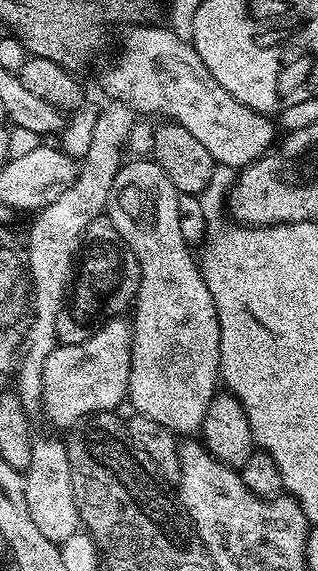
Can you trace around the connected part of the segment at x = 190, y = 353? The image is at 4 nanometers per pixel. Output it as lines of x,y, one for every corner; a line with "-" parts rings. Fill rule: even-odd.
132,159
124,163
117,175
114,177
114,183
110,187
110,195
108,196
108,207
106,216
112,225
118,231
120,238
126,243
126,247
134,255
134,259
138,259
138,267
140,268
140,286
136,292
136,300
134,302
134,312
130,317
132,326
132,350
130,351
130,379
128,380
127,400
132,401
132,405
139,416
146,419
154,419
154,423
162,423
162,427
166,427
171,433
177,435
192,435
199,430
200,425
204,422
206,415
206,407
210,407
210,399
218,391
218,382
220,376
220,328
218,327
218,311
214,299
210,295
210,291
204,282
204,275
200,271
197,258
192,258
193,250
182,239
182,231
178,228
178,199
180,194
177,193
174,183
170,183
170,179
166,179
166,171
162,171
162,167
158,167
156,162
151,159

